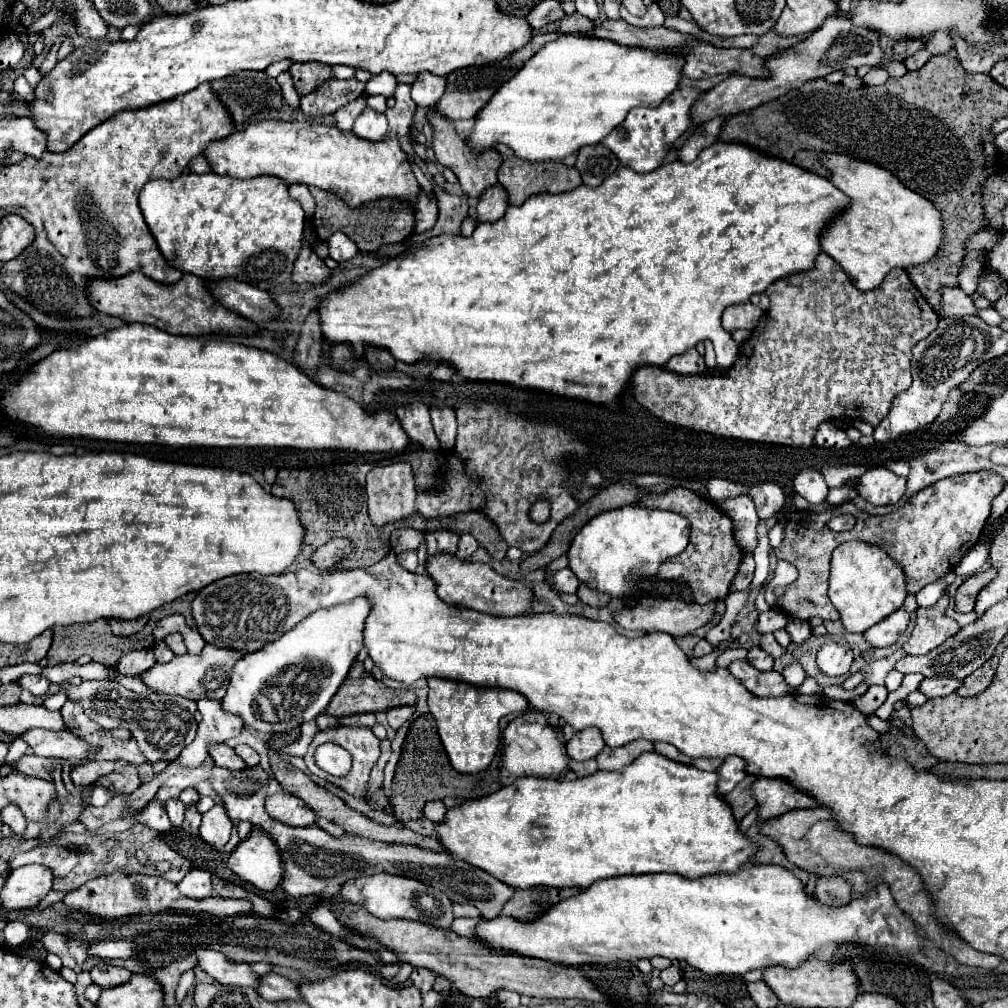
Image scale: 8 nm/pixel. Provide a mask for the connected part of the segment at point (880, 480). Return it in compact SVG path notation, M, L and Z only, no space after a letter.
M875 467L859 477L857 493L871 505L895 505L905 493L905 477L885 467Z

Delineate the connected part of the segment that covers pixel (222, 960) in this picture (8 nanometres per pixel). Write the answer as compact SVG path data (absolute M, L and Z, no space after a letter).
M197 949L199 965L223 985L239 985L239 987L259 987L261 975L257 975L249 963L229 961L223 953L211 949Z

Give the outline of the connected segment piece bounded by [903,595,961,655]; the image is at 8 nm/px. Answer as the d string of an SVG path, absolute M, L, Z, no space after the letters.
M943 595L939 603L929 609L917 609L917 623L909 639L903 643L903 651L907 655L925 655L945 639L959 633L959 623L955 619L945 617L945 609L949 605L949 597Z

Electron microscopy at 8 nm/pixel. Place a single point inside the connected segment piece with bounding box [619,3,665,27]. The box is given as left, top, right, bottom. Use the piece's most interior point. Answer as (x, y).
(653, 18)

